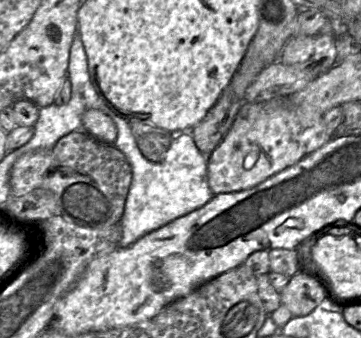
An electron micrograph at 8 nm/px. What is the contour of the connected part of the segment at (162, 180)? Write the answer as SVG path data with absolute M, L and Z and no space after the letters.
M105 102L98 110L113 120L117 128L114 146L126 156L132 168L132 182L120 220L122 238L119 247L132 245L144 235L203 207L215 196L208 184L207 156L198 150L191 131L172 133L174 136L168 150L159 161L151 162L140 152L127 120L115 114Z

